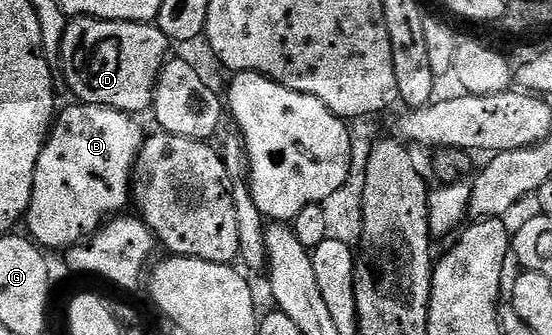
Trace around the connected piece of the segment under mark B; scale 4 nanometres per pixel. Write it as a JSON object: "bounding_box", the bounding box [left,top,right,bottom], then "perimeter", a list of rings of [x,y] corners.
{"bounding_box":[25,104,145,251],"perimeter":[[[74,104],[75,106],[67,106],[58,111],[57,117],[47,135],[47,141],[43,144],[43,151],[37,160],[37,168],[33,176],[33,192],[29,200],[29,208],[25,215],[25,226],[27,222],[26,233],[40,247],[46,248],[48,251],[60,250],[66,251],[72,246],[79,245],[80,242],[91,237],[104,222],[108,221],[109,216],[118,215],[120,212],[126,211],[127,201],[130,203],[133,198],[133,175],[135,172],[135,162],[139,159],[139,150],[143,147],[145,141],[145,133],[138,126],[136,119],[132,115],[126,114],[124,110],[114,110],[112,106],[89,106],[86,104]]]}

